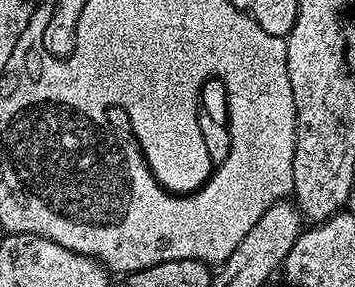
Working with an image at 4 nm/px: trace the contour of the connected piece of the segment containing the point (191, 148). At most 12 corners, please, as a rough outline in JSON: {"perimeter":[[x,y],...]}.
{"perimeter":[[129,111],[139,149],[164,190],[186,196],[213,173],[199,119],[161,126]]}

